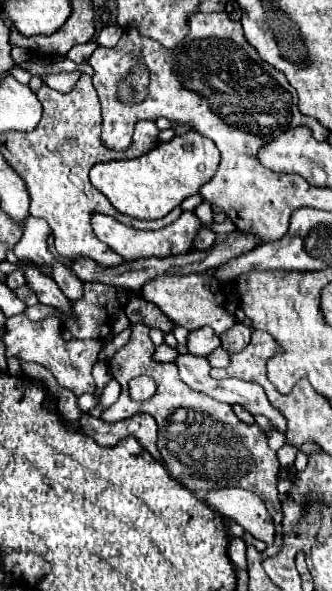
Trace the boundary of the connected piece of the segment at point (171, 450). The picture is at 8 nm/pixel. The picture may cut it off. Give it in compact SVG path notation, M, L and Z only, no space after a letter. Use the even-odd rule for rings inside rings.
M143 324L131 326L129 342L119 348L109 360L111 376L121 384L119 400L105 408L101 414L103 422L127 420L135 414L149 414L159 424L159 452L163 454L169 474L193 494L201 496L217 486L239 486L249 488L261 500L265 500L267 510L273 518L275 530L281 526L281 500L277 492L279 478L279 460L277 454L267 446L265 434L257 424L249 426L239 422L229 404L221 404L201 392L191 390L177 374L175 364L163 364L151 360L155 344L149 338L149 328ZM135 376L149 376L155 380L157 390L153 398L145 402L135 402L129 398L127 384Z

